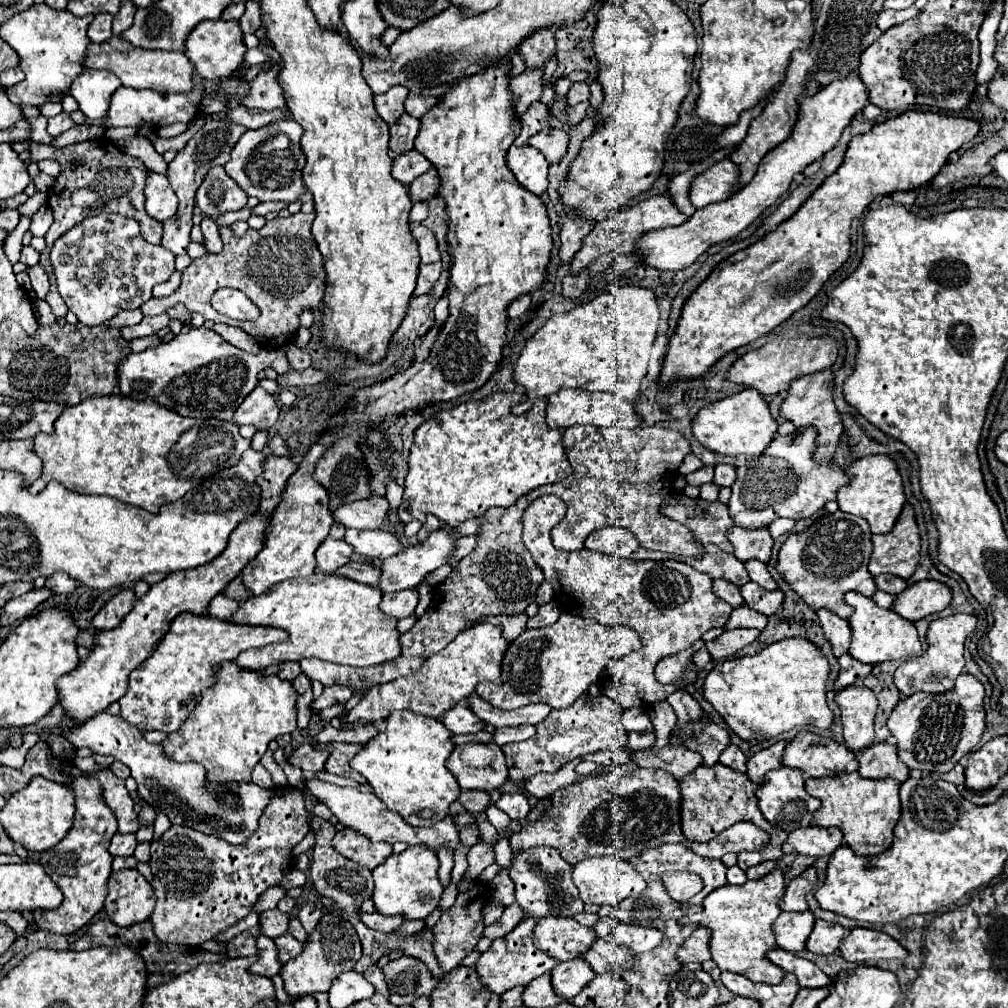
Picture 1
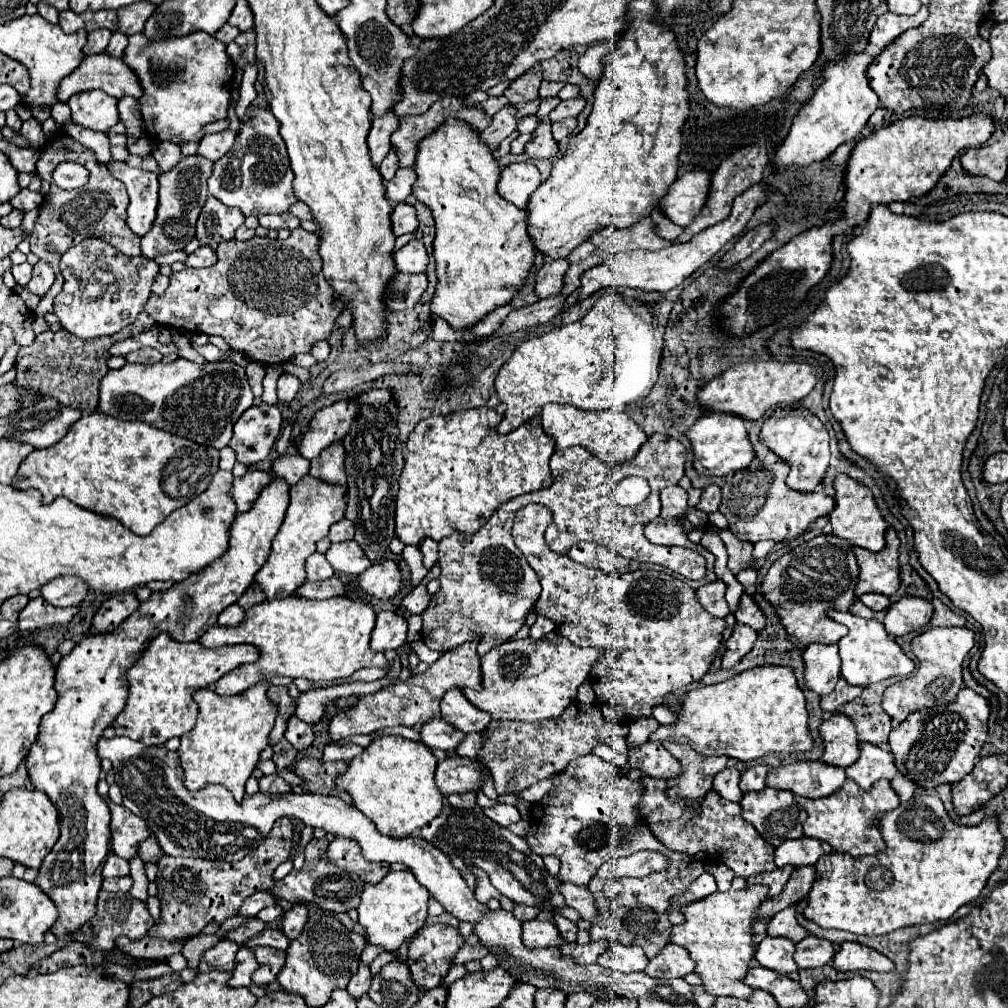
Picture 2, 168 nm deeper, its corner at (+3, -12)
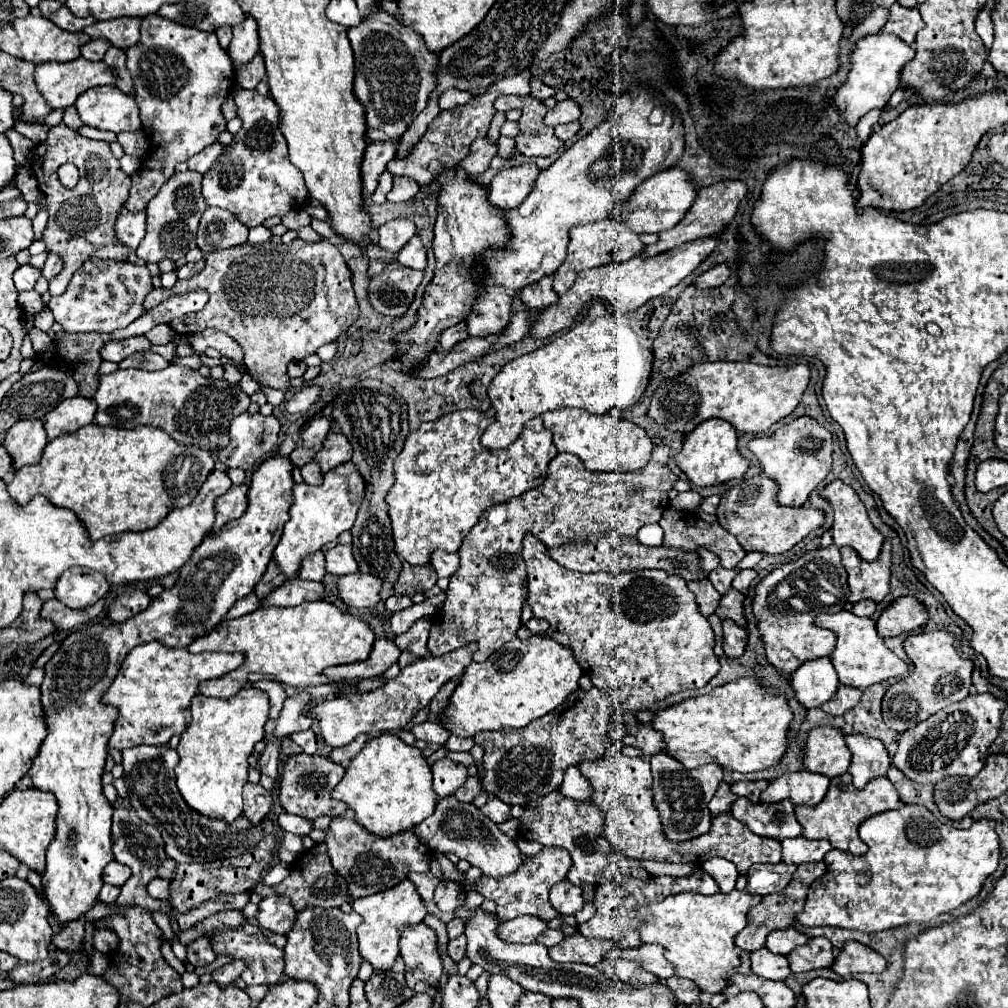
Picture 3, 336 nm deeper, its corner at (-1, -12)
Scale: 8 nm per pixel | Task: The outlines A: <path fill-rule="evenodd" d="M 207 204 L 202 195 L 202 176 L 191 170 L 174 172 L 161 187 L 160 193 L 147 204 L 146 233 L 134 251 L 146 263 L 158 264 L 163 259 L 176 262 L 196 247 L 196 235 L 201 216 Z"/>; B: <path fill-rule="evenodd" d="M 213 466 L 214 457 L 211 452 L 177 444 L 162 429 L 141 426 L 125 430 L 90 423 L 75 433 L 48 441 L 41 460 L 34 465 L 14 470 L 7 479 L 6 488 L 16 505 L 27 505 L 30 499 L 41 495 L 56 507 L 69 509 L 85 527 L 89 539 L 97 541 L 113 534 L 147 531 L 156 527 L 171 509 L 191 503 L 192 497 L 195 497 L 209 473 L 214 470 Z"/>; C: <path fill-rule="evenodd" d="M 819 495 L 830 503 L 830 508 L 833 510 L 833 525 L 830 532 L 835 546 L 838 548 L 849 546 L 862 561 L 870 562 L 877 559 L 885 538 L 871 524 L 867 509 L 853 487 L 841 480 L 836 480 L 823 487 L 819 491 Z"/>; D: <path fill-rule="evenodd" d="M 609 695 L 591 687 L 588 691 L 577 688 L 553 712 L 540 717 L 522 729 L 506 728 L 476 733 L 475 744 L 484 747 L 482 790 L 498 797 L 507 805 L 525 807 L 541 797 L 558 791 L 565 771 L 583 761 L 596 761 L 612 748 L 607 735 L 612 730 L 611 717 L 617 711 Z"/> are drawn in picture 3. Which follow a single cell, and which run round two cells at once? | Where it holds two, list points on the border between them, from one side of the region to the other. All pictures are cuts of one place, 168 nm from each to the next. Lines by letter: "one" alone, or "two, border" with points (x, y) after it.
A: one
B: one
C: one
D: one

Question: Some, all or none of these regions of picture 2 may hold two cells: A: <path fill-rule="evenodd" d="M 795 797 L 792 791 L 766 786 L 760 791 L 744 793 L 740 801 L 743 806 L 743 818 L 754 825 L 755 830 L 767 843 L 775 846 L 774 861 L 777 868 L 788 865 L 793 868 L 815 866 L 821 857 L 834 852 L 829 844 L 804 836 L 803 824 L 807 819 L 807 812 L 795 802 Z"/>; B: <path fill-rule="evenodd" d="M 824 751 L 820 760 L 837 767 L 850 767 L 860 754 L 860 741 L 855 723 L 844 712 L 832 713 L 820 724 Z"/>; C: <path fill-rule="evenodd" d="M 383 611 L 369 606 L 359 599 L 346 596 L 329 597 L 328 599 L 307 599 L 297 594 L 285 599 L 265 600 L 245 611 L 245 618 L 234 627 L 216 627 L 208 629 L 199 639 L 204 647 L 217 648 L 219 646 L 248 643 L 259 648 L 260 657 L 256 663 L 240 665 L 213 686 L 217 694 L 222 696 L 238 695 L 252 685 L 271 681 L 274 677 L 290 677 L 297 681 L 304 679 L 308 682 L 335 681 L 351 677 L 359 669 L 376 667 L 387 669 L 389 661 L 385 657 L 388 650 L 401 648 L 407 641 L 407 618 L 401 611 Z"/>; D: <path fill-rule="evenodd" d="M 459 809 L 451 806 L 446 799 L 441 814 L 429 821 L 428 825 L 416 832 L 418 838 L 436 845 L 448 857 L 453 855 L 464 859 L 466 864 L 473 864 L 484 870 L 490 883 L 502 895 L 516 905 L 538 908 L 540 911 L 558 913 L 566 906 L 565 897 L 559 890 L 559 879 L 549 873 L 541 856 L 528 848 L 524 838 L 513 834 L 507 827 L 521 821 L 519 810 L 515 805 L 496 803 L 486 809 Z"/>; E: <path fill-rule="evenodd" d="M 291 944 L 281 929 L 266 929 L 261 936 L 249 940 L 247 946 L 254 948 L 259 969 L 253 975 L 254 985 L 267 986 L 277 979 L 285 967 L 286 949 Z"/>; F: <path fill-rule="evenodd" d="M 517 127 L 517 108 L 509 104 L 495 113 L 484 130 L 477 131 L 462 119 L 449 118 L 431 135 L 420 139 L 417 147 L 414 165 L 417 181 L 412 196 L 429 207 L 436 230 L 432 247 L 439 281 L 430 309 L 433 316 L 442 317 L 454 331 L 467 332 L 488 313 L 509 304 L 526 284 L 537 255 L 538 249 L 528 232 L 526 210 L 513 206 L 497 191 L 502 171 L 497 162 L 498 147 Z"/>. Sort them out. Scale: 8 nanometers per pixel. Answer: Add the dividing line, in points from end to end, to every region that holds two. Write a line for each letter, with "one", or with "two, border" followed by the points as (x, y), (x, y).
A: two, border (804, 836), (785, 840), (776, 848)
B: one
C: two, border (377, 609), (374, 627), (369, 636), (369, 645), (375, 651), (383, 652)
D: two, border (483, 811), (491, 820), (506, 828)
E: two, border (253, 947), (267, 945), (285, 951)
F: two, border (480, 131), (479, 136), (497, 150)

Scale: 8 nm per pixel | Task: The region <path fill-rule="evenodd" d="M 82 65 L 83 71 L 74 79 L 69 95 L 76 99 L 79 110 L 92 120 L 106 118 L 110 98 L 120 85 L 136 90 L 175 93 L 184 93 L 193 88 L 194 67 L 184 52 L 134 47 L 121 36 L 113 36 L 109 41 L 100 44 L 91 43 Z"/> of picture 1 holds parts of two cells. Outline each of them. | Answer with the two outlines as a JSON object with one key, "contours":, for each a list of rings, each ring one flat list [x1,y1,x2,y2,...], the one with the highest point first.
{"contours":[[[113,36,104,43,89,45,83,68,108,70,120,79,121,85,132,89,150,89,157,92,184,93,193,88,194,67,184,52,149,50,134,47,122,37]],[[83,68,74,79,69,95,76,99,79,110,87,118,106,118,110,98,120,85,120,79,111,71]]]}

